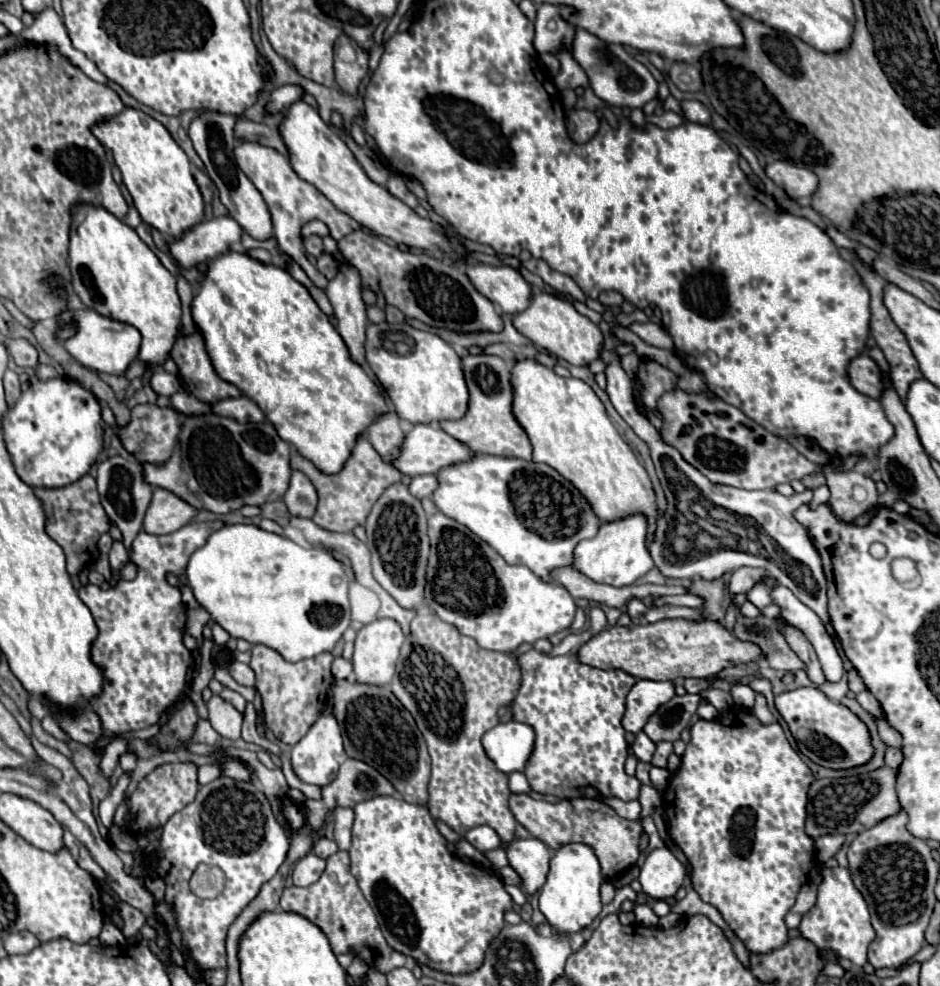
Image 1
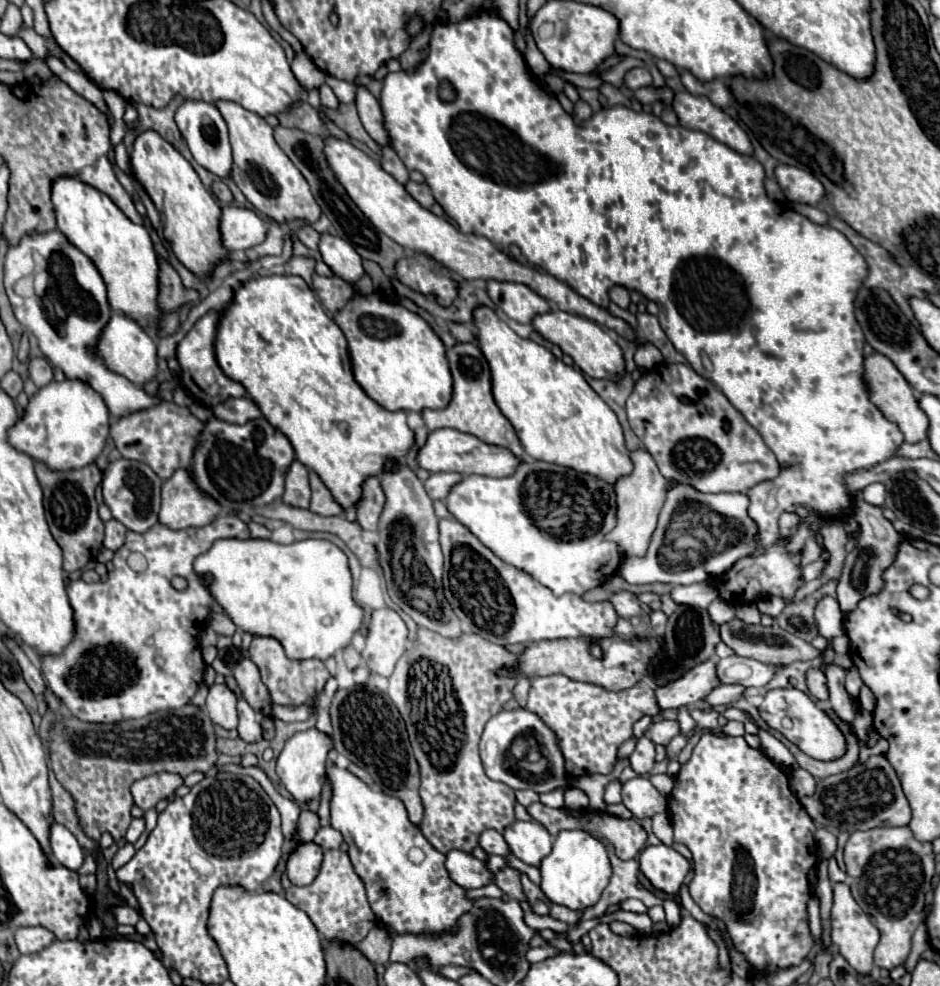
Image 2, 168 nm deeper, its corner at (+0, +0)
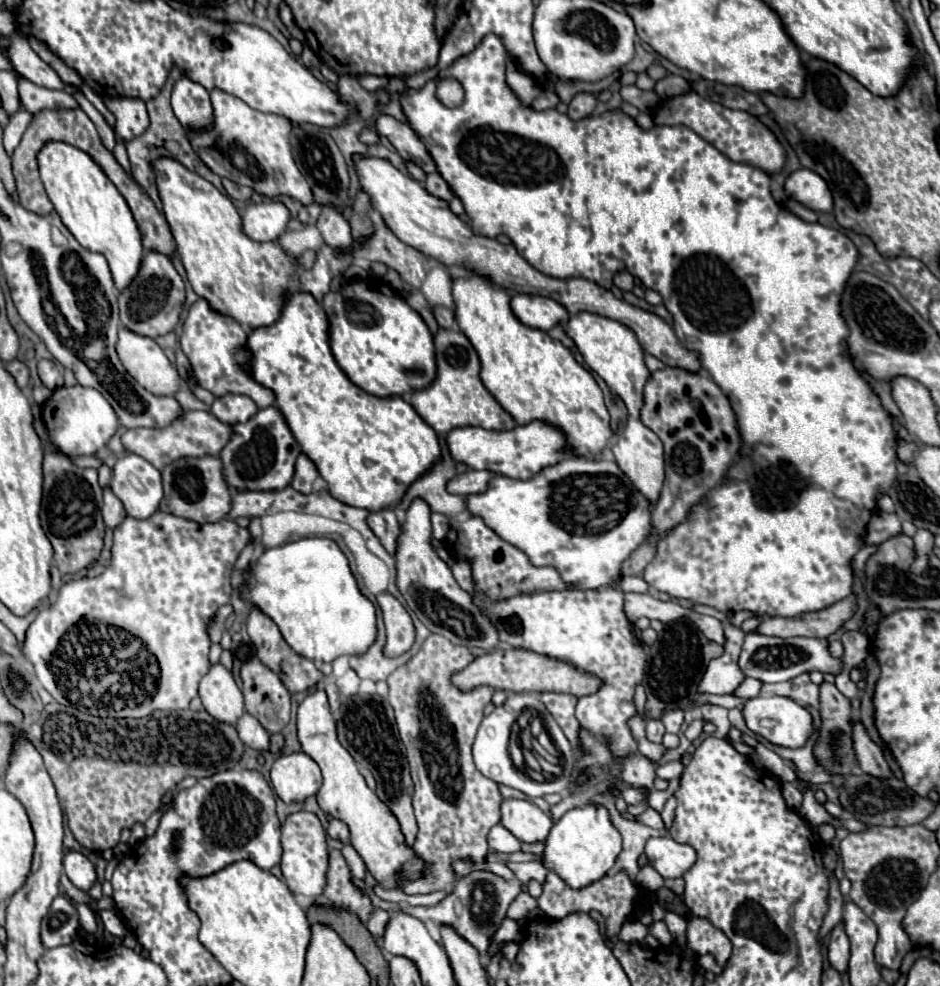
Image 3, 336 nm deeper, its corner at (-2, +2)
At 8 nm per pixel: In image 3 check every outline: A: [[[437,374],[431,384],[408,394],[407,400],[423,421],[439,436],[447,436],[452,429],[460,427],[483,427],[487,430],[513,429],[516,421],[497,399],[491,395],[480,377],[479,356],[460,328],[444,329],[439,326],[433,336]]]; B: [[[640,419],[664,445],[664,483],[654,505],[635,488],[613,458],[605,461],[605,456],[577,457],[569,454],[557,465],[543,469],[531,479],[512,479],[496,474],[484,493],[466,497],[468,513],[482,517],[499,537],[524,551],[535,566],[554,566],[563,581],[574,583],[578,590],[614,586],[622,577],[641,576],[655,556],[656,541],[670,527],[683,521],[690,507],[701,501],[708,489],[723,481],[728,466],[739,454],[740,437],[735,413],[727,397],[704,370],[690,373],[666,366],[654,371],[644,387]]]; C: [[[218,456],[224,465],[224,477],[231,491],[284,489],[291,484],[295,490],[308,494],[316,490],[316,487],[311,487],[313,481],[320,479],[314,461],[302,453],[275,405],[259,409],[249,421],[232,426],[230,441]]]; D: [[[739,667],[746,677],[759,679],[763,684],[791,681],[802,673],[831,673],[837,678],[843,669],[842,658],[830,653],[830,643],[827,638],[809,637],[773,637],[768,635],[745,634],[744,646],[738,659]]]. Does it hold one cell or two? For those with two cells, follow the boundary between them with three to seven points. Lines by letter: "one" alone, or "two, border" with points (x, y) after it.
A: one
B: two, border (653, 505), (651, 508), (653, 531), (620, 565), (618, 568), (619, 578)
C: two, border (301, 451), (294, 462), (291, 483)
D: one

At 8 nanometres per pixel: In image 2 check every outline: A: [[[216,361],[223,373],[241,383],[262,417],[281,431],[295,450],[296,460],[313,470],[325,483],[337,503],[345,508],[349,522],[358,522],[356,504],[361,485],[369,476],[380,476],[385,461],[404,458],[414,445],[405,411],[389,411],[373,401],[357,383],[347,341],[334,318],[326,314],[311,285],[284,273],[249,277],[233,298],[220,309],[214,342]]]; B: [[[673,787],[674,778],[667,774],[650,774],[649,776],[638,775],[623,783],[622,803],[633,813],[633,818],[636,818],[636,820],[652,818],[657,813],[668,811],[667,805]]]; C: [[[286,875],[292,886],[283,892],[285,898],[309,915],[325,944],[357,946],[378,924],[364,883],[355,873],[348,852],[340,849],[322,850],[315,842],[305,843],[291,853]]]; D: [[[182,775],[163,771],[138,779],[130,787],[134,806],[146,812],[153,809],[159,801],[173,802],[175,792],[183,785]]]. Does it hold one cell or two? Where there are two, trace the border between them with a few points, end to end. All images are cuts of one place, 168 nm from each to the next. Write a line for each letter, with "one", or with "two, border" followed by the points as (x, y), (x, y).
A: one
B: two, border (648, 776), (652, 786), (668, 799)
C: two, border (324, 850), (320, 869), (316, 877), (308, 884), (302, 886), (292, 885)
D: one

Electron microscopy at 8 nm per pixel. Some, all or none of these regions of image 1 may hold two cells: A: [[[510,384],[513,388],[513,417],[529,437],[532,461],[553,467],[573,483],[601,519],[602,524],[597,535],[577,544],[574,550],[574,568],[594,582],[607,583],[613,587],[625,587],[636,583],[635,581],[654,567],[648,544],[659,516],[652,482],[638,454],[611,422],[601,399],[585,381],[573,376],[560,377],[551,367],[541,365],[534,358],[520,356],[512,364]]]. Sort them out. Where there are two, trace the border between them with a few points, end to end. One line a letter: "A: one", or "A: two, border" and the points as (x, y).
A: two, border (602, 523), (624, 517), (633, 512), (641, 512), (647, 519), (647, 536), (649, 538)

